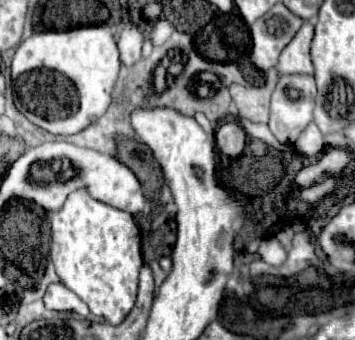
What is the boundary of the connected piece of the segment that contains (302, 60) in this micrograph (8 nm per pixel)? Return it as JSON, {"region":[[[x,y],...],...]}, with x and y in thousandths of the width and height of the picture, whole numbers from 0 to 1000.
{"region":[[[859,65],[831,112],[803,135],[786,165],[786,218],[876,218],[882,224],[882,182],[870,165],[870,135],[882,112],[882,76]]]}

